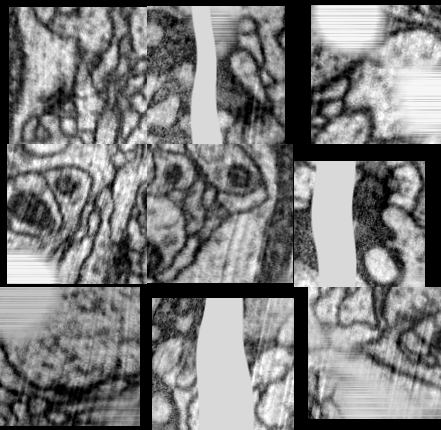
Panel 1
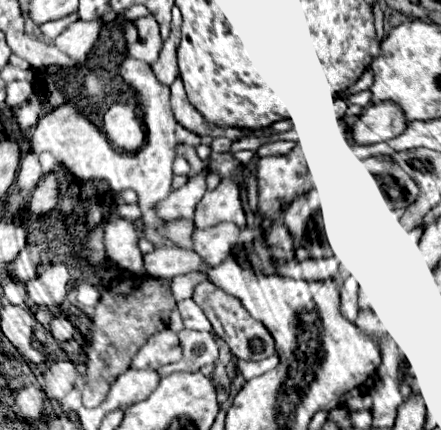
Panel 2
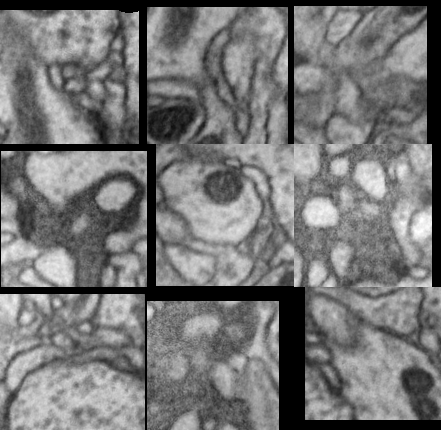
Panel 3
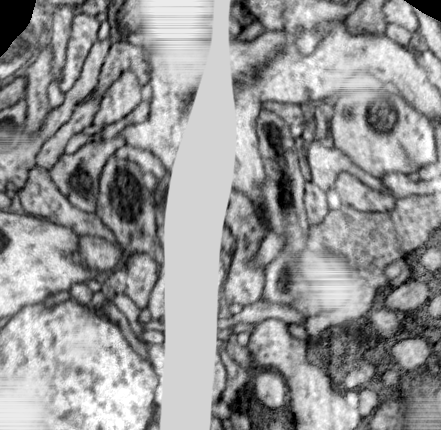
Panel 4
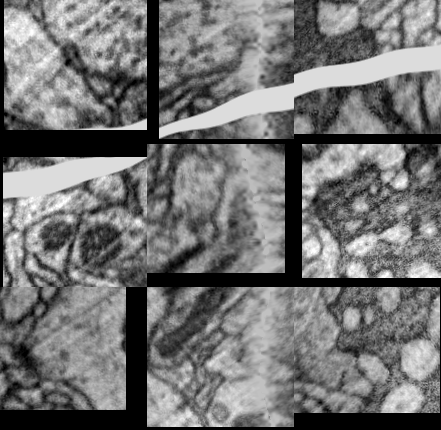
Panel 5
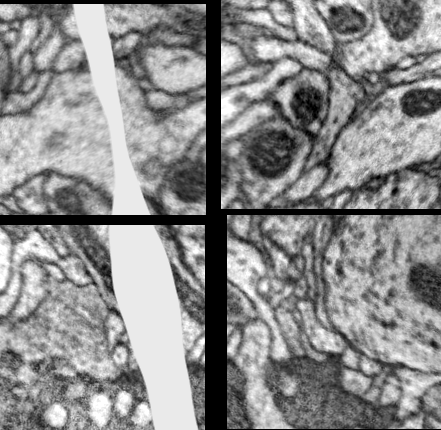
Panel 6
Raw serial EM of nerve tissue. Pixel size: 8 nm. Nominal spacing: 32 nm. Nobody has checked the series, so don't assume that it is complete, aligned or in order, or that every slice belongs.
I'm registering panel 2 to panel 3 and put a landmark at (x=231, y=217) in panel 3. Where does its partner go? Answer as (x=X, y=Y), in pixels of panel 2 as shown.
(x=192, y=400)

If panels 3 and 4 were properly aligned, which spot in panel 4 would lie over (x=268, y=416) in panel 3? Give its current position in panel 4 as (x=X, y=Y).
(x=405, y=222)

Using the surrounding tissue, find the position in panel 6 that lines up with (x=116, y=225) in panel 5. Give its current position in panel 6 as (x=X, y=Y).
(x=277, y=180)

